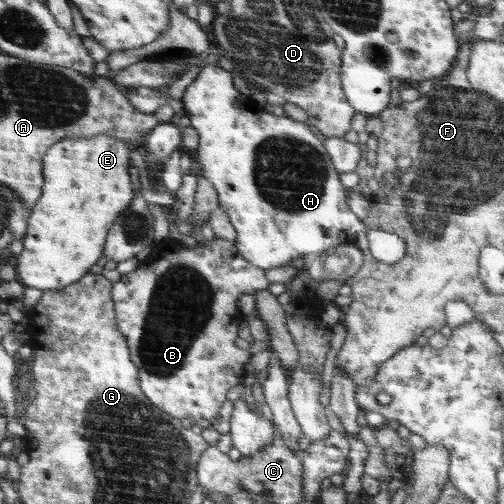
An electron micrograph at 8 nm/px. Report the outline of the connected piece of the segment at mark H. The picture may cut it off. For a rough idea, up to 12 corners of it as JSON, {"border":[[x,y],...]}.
{"border":[[202,66],[193,157],[265,271],[367,228],[306,124]]}

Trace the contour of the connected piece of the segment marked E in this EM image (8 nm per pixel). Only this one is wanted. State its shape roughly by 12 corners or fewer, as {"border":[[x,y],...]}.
{"border":[[67,138],[43,158],[15,267],[62,290],[134,200],[130,144]]}

